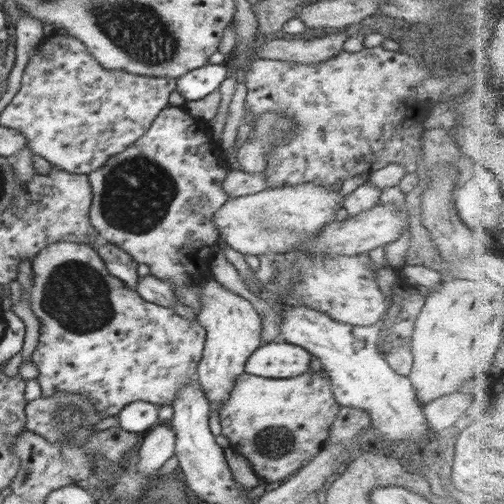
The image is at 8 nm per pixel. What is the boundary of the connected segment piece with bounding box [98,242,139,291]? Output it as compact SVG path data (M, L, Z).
M106 242L99 247L99 256L111 276L114 276L124 282L126 287L136 291L138 287L138 264L132 259L126 250L118 244Z

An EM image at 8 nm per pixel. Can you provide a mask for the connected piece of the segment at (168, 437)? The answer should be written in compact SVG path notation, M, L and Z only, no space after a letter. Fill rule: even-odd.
M162 423L144 432L136 451L139 461L135 466L141 476L158 472L164 462L175 454L175 432L170 424Z

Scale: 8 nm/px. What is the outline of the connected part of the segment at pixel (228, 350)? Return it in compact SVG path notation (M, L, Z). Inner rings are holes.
M212 276L206 280L206 284L202 284L202 288L198 288L198 295L204 306L196 312L196 319L206 330L206 342L196 376L203 386L202 394L208 400L209 411L219 412L226 404L226 398L230 396L237 378L245 372L248 357L262 345L261 316L258 316L252 301L226 290Z

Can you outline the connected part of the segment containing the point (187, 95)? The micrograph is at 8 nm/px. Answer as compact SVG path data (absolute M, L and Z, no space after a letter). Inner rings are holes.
M208 64L188 72L177 79L177 90L186 101L195 101L219 90L220 84L228 80L228 70L223 64Z

